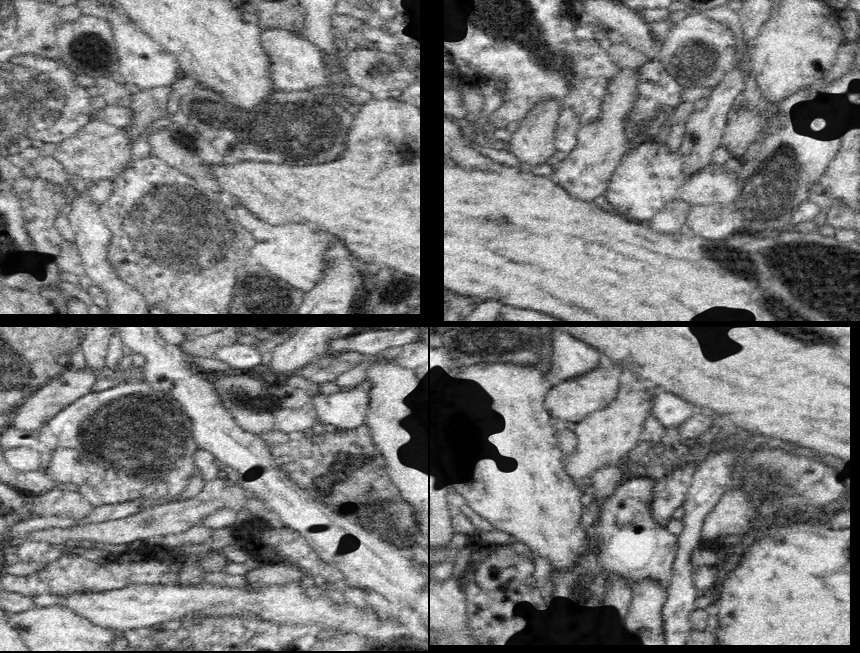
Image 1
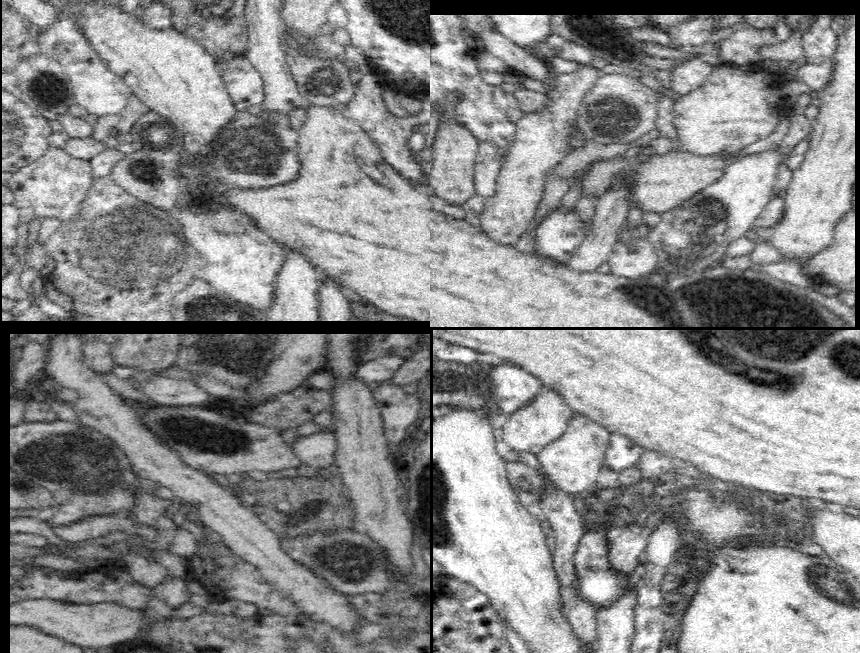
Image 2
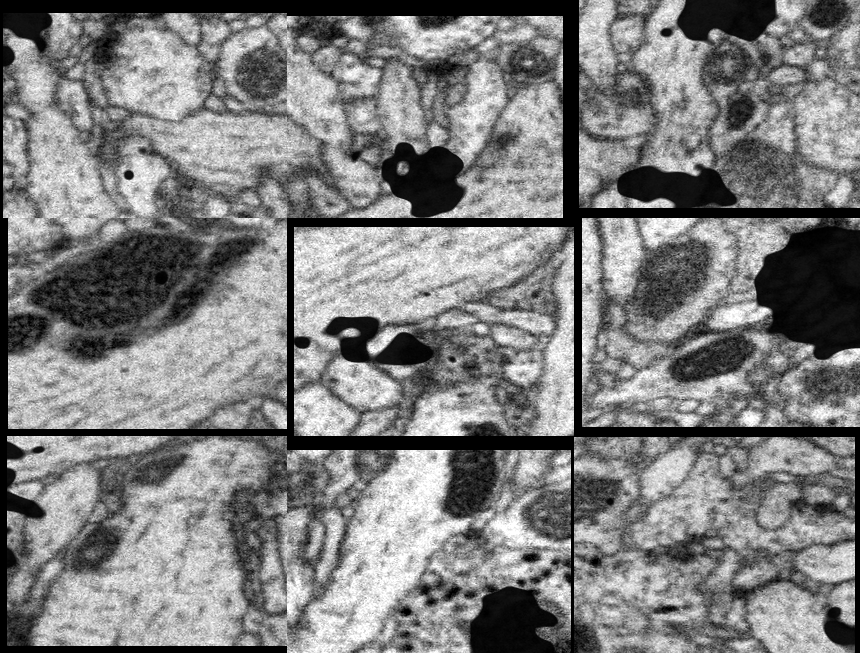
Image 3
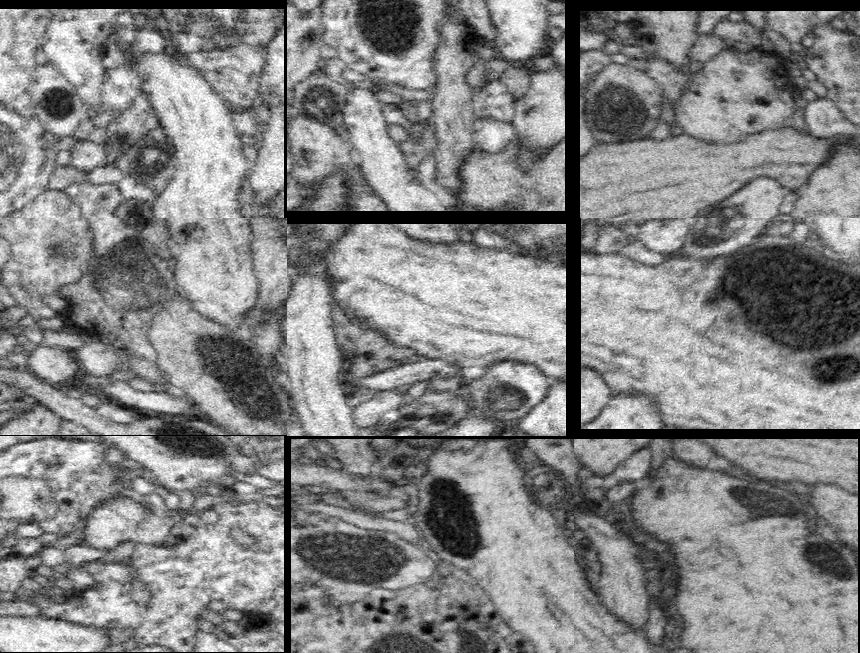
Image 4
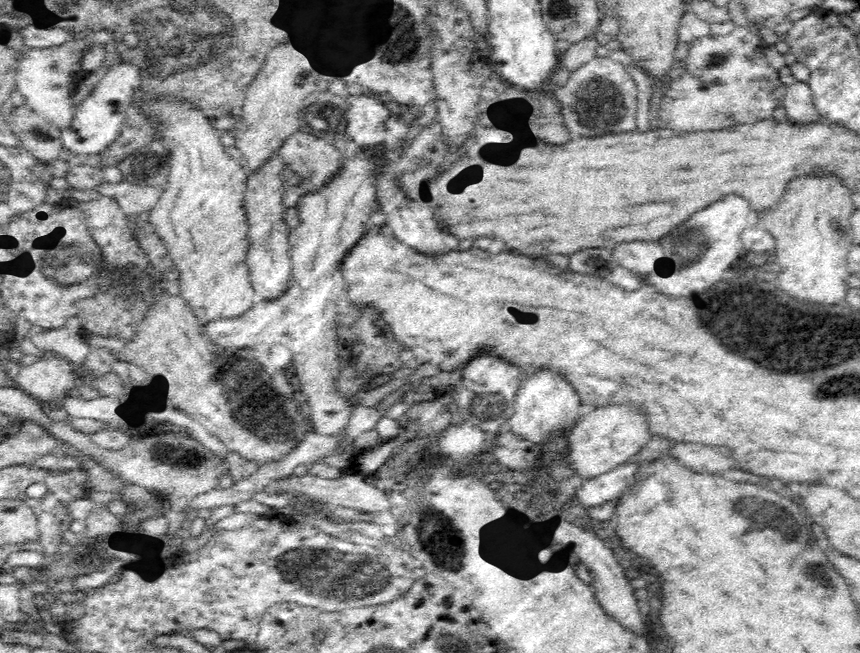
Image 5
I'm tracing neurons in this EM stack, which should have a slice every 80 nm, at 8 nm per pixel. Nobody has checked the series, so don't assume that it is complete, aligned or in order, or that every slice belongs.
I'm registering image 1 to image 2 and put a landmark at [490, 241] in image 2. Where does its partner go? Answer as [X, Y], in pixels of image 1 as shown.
[570, 195]

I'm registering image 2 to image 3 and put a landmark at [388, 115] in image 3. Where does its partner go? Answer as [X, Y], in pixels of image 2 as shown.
[467, 151]

